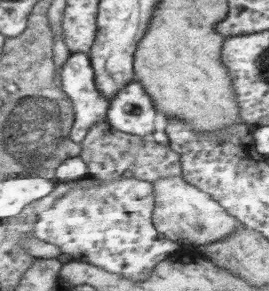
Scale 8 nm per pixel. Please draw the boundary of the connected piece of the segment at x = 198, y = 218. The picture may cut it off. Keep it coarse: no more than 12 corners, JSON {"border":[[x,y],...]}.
{"border":[[182,176],[154,182],[154,226],[192,250],[242,232]]}

